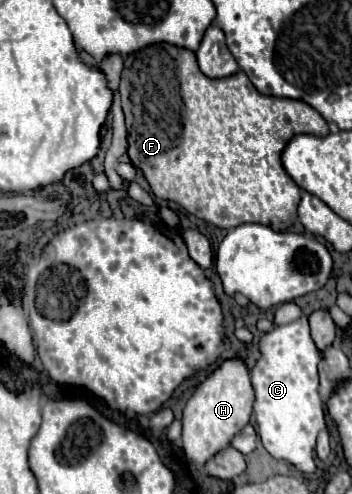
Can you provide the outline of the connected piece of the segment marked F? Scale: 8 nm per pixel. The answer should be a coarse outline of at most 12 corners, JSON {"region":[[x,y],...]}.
{"region":[[168,43],[124,59],[128,157],[222,229],[288,229],[304,101]]}

